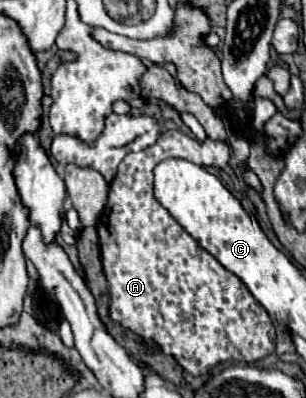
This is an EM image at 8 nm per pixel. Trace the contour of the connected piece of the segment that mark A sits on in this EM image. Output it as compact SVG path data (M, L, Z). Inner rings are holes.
M177 129L163 131L155 145L129 153L111 181L109 199L97 223L103 273L109 283L109 313L111 319L135 335L155 341L165 355L171 355L183 371L191 375L203 375L221 361L255 363L275 347L275 327L267 311L255 301L245 283L227 271L213 255L197 245L197 241L159 205L153 195L153 169L159 161L169 157L181 157L201 167L225 167L231 157L231 147L225 141L205 139L203 143Z

